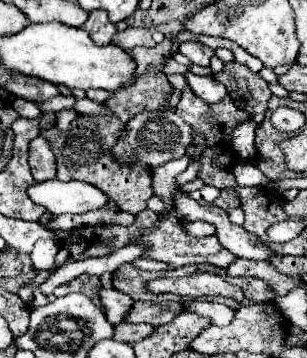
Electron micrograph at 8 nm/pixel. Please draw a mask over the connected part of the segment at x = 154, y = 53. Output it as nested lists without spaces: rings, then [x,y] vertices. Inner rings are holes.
[[[166,36],[162,44],[154,48],[134,48],[132,60],[136,62],[136,76],[142,76],[150,66],[160,66],[172,52],[172,36]]]

